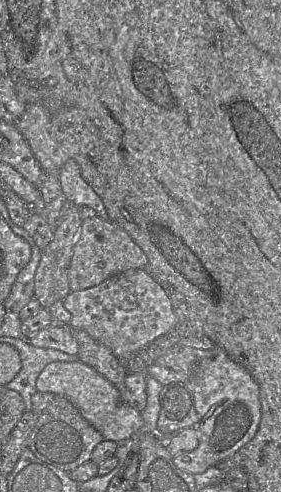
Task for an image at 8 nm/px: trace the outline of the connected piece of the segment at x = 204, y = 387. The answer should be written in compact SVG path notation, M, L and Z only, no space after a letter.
M216 348L213 357L199 361L187 381L183 382L189 384L194 394L195 409L199 415L199 423L196 426L199 445L193 451L179 453L173 457L173 462L179 469L195 475L233 456L255 436L261 419L259 385L244 367L232 361L220 348Z

